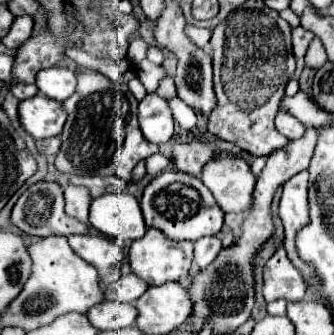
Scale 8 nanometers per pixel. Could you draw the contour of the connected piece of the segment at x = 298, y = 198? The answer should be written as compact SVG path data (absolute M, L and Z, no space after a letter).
M308 170L296 174L282 186L282 198L278 214L284 224L284 248L288 252L288 258L302 270L302 276L308 280L312 274L312 268L304 266L304 262L298 260L294 236L304 222L308 222Z

